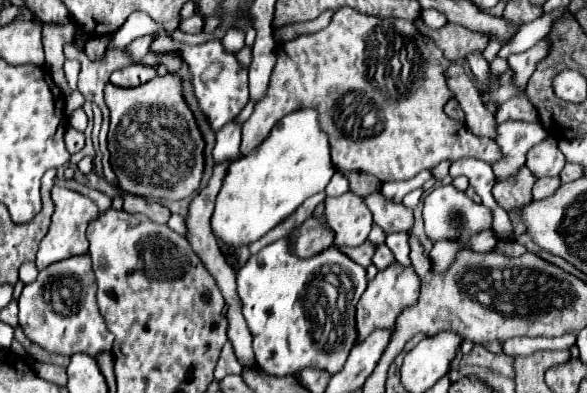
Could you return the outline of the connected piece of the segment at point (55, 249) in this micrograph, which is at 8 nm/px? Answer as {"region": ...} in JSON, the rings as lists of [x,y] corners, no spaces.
{"region":[[[54,185],[52,187],[52,201],[54,201],[54,213],[52,213],[52,221],[48,227],[48,235],[40,241],[40,249],[36,255],[36,267],[42,271],[46,265],[62,261],[70,255],[82,255],[88,251],[88,239],[86,239],[86,227],[92,219],[96,219],[98,215],[98,207],[84,197],[78,191],[72,189],[64,189]]]}

